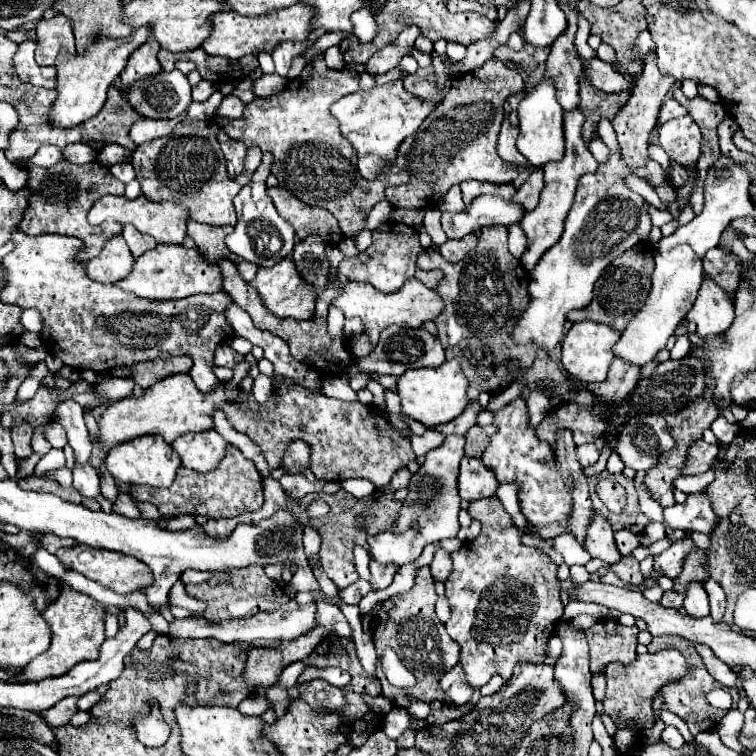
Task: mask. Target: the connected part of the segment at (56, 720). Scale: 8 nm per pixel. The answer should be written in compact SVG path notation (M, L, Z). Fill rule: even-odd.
M67 697L59 703L55 703L51 709L47 709L43 713L43 719L51 725L51 727L61 727L61 725L67 725L71 721L71 717L77 713L77 697Z

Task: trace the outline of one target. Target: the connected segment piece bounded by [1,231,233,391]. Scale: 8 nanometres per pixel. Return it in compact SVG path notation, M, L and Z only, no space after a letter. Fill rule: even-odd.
M15 231L13 241L17 243L15 249L1 261L3 267L9 271L1 301L19 307L33 307L43 315L41 339L47 353L51 353L53 357L61 357L65 365L73 369L91 369L97 373L109 373L115 367L127 367L131 363L149 361L155 357L189 355L193 359L193 381L201 391L211 391L219 383L211 371L213 353L221 341L233 335L233 329L225 317L227 307L233 303L233 299L225 291L219 291L215 295L191 295L177 301L147 301L115 285L103 285L89 279L83 263L77 261L77 253L83 249L83 241L75 237L31 237L23 231ZM97 317L103 317L103 321L99 323Z

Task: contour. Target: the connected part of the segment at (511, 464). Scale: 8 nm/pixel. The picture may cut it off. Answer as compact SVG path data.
M515 399L505 405L495 415L495 425L499 427L497 433L491 437L489 447L483 453L483 463L495 471L501 483L517 481L519 485L519 499L521 511L529 523L541 527L549 521L561 521L567 527L567 515L571 511L571 489L565 485L559 465L555 461L555 453L551 447L535 437L535 429L529 427L527 419L527 403L525 399Z

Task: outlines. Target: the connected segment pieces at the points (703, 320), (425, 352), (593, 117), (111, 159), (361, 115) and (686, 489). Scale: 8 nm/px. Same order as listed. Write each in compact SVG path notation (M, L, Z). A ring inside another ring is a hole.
M705 277L697 301L693 309L687 313L682 325L678 326L673 334L675 338L685 335L688 330L683 330L688 322L697 325L697 333L701 337L707 335L723 335L725 329L731 327L733 323L733 303L729 301L727 295L723 295L723 289L717 287L715 281Z
M391 325L381 333L381 339L371 355L365 359L357 361L357 367L367 373L375 371L379 375L403 375L405 369L419 369L419 367L439 367L445 363L445 351L441 347L441 341L433 337L427 329L409 329L409 327L399 327Z
M585 77L579 79L579 97L581 97L581 113L585 115L583 123L583 141L589 145L597 135L597 123L601 117L607 117L609 121L615 119L615 115L627 105L631 91L621 91L621 93L603 93L595 89Z
M105 145L99 153L99 161L105 165L105 167L111 167L115 163L127 163L131 159L131 153L119 145Z
M395 81L383 87L373 87L367 91L345 95L343 99L331 105L331 115L339 121L343 137L355 147L359 155L359 173L365 179L375 179L377 171L387 167L387 163L397 157L397 147L401 145L401 141L419 129L427 115L431 115L433 109L441 103L441 99L443 97L415 97L403 89L401 81Z
M711 465L711 469L707 473L703 473L703 475L699 475L699 477L677 477L673 481L673 487L681 489L683 493L697 493L697 491L705 489L713 481L713 475L715 475L713 467L715 465Z

